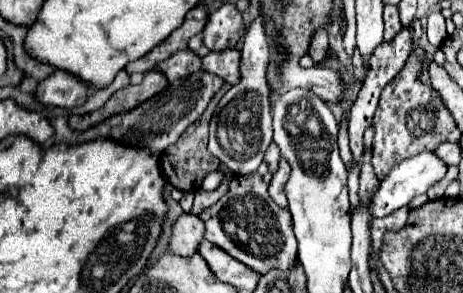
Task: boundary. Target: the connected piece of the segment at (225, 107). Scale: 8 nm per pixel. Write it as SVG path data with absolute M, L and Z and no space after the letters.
M257 16L245 32L241 50L241 82L219 100L211 118L209 152L219 158L235 174L255 172L263 160L267 146L271 144L271 88L265 78L265 68L271 58L271 44L265 32L265 18Z

